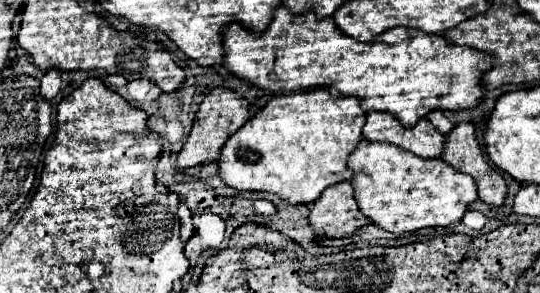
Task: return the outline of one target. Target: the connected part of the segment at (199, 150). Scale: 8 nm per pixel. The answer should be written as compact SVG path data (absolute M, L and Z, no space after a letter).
M213 88L205 100L201 102L197 114L195 114L195 122L191 128L191 134L187 136L181 152L177 154L177 166L179 168L191 168L197 164L205 164L205 162L215 162L221 150L221 144L225 144L225 140L241 126L245 124L245 120L249 118L249 102L245 98L239 98L237 92L227 90L227 88Z

